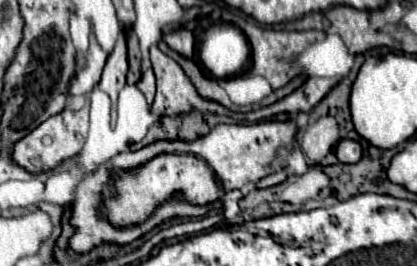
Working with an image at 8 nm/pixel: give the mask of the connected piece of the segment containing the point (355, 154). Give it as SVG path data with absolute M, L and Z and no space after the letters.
M340 140L336 146L336 156L344 164L356 164L362 156L362 148L354 140Z

